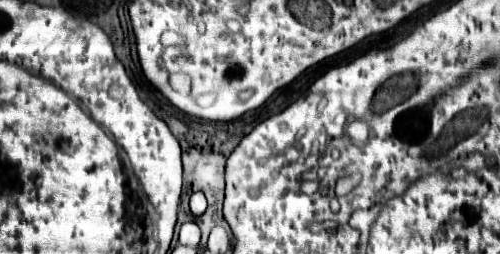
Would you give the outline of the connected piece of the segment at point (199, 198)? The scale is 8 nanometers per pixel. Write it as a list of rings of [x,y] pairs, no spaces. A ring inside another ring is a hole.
[[[193,193],[193,195],[191,195],[191,199],[189,199],[189,205],[191,205],[191,213],[193,213],[195,217],[203,215],[203,213],[205,213],[205,209],[207,209],[205,195],[203,195],[203,193]]]

